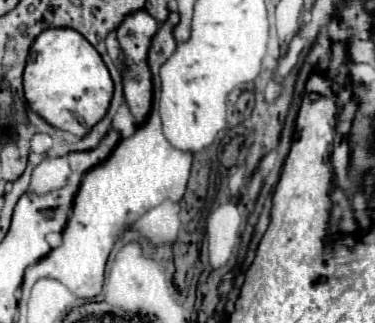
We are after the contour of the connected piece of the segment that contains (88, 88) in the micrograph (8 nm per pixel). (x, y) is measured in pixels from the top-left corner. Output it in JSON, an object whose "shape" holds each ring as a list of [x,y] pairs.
{"shape":[[[45,29],[35,39],[33,57],[23,73],[23,89],[29,107],[57,129],[83,137],[109,109],[113,79],[97,49],[75,29]]]}

